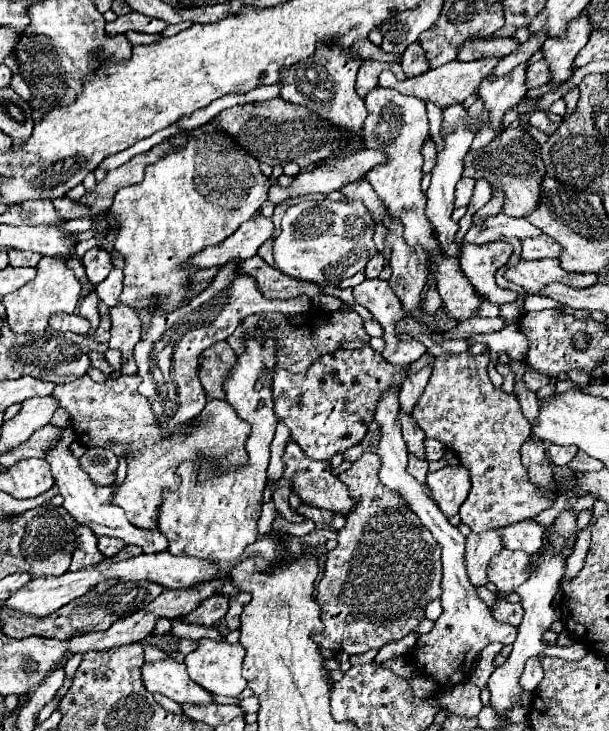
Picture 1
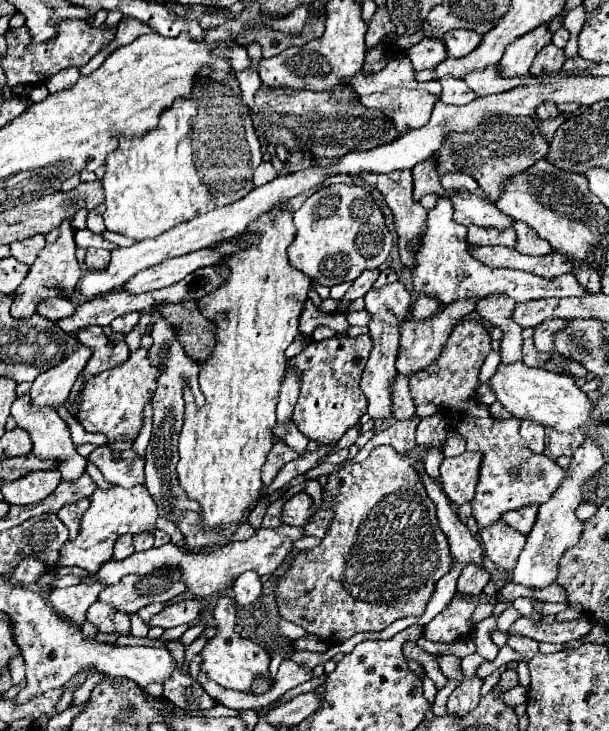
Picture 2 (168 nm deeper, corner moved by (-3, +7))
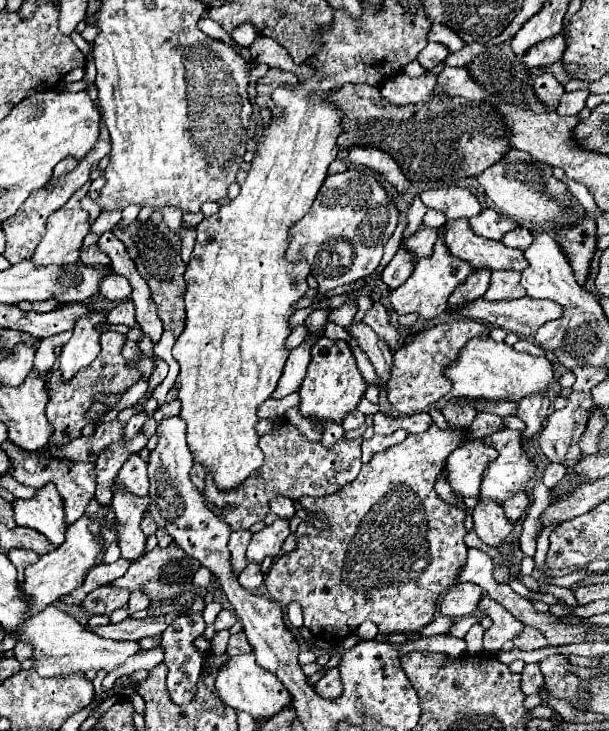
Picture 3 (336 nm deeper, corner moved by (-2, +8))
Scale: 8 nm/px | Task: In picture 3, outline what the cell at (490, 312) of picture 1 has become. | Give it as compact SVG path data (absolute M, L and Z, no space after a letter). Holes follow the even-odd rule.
M441 227L441 237L435 243L435 251L431 257L419 259L415 265L413 275L395 291L391 293L391 309L397 315L405 313L417 313L419 321L431 321L437 319L445 309L447 309L447 299L453 293L453 289L465 281L473 273L473 267L467 261L461 261L457 257L451 257L445 243L443 243L443 227Z

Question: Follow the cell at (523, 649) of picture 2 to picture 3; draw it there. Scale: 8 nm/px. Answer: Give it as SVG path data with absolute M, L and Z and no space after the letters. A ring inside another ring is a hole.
M489 595L481 597L477 609L479 609L479 613L487 615L493 621L491 631L485 631L485 635L483 635L483 647L489 653L499 651L505 641L511 641L513 637L517 637L525 627L505 607L497 605L497 601L493 601Z

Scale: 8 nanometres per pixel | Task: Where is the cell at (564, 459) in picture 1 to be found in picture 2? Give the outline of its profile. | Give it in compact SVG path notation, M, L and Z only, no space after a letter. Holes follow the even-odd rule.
M580 430L570 432L570 434L560 434L560 432L550 432L548 438L548 450L554 458L558 456L572 456L574 450L584 442L584 436Z

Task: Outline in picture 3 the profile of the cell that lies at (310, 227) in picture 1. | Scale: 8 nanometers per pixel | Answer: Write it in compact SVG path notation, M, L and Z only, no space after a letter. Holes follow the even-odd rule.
M351 167L343 173L327 175L309 213L297 221L297 225L293 225L285 255L289 261L305 259L311 265L311 275L319 283L319 298L291 316L291 330L304 323L314 311L315 305L322 299L323 291L365 279L375 271L383 257L383 247L397 227L397 217L399 211L375 171Z

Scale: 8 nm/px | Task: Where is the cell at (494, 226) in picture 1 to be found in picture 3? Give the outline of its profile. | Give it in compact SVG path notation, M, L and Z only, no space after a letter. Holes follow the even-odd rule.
M463 187L425 189L419 193L419 199L425 207L443 211L447 219L471 219L473 215L481 213L481 205L475 195Z

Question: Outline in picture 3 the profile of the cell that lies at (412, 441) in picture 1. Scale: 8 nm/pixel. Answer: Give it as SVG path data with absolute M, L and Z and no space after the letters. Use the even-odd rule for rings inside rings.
M351 323L347 327L349 335L353 335L357 339L357 345L361 347L361 351L371 359L379 379L381 379L381 385L385 385L385 381L389 379L389 371L391 371L391 363L393 363L393 355L387 347L385 341L381 341L373 329L369 325L363 325L363 323Z

